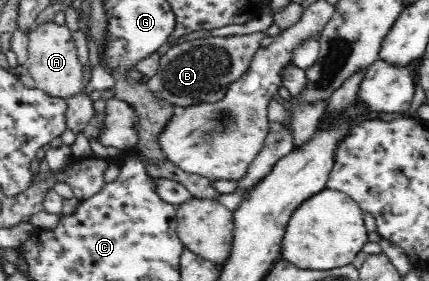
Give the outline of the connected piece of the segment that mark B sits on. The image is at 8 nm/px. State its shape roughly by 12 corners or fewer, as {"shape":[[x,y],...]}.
{"shape":[[263,32],[179,43],[144,79],[178,109],[215,103],[247,73]]}

